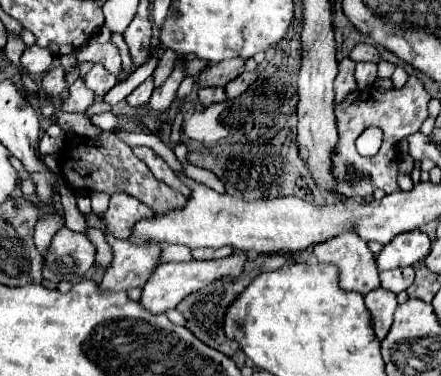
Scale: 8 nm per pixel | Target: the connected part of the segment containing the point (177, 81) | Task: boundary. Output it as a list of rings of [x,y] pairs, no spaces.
[[[178,65],[172,71],[172,75],[166,79],[166,83],[162,87],[154,89],[154,93],[150,97],[150,103],[148,103],[148,111],[150,113],[164,113],[170,107],[170,103],[174,101],[176,92],[184,78],[184,67]]]

